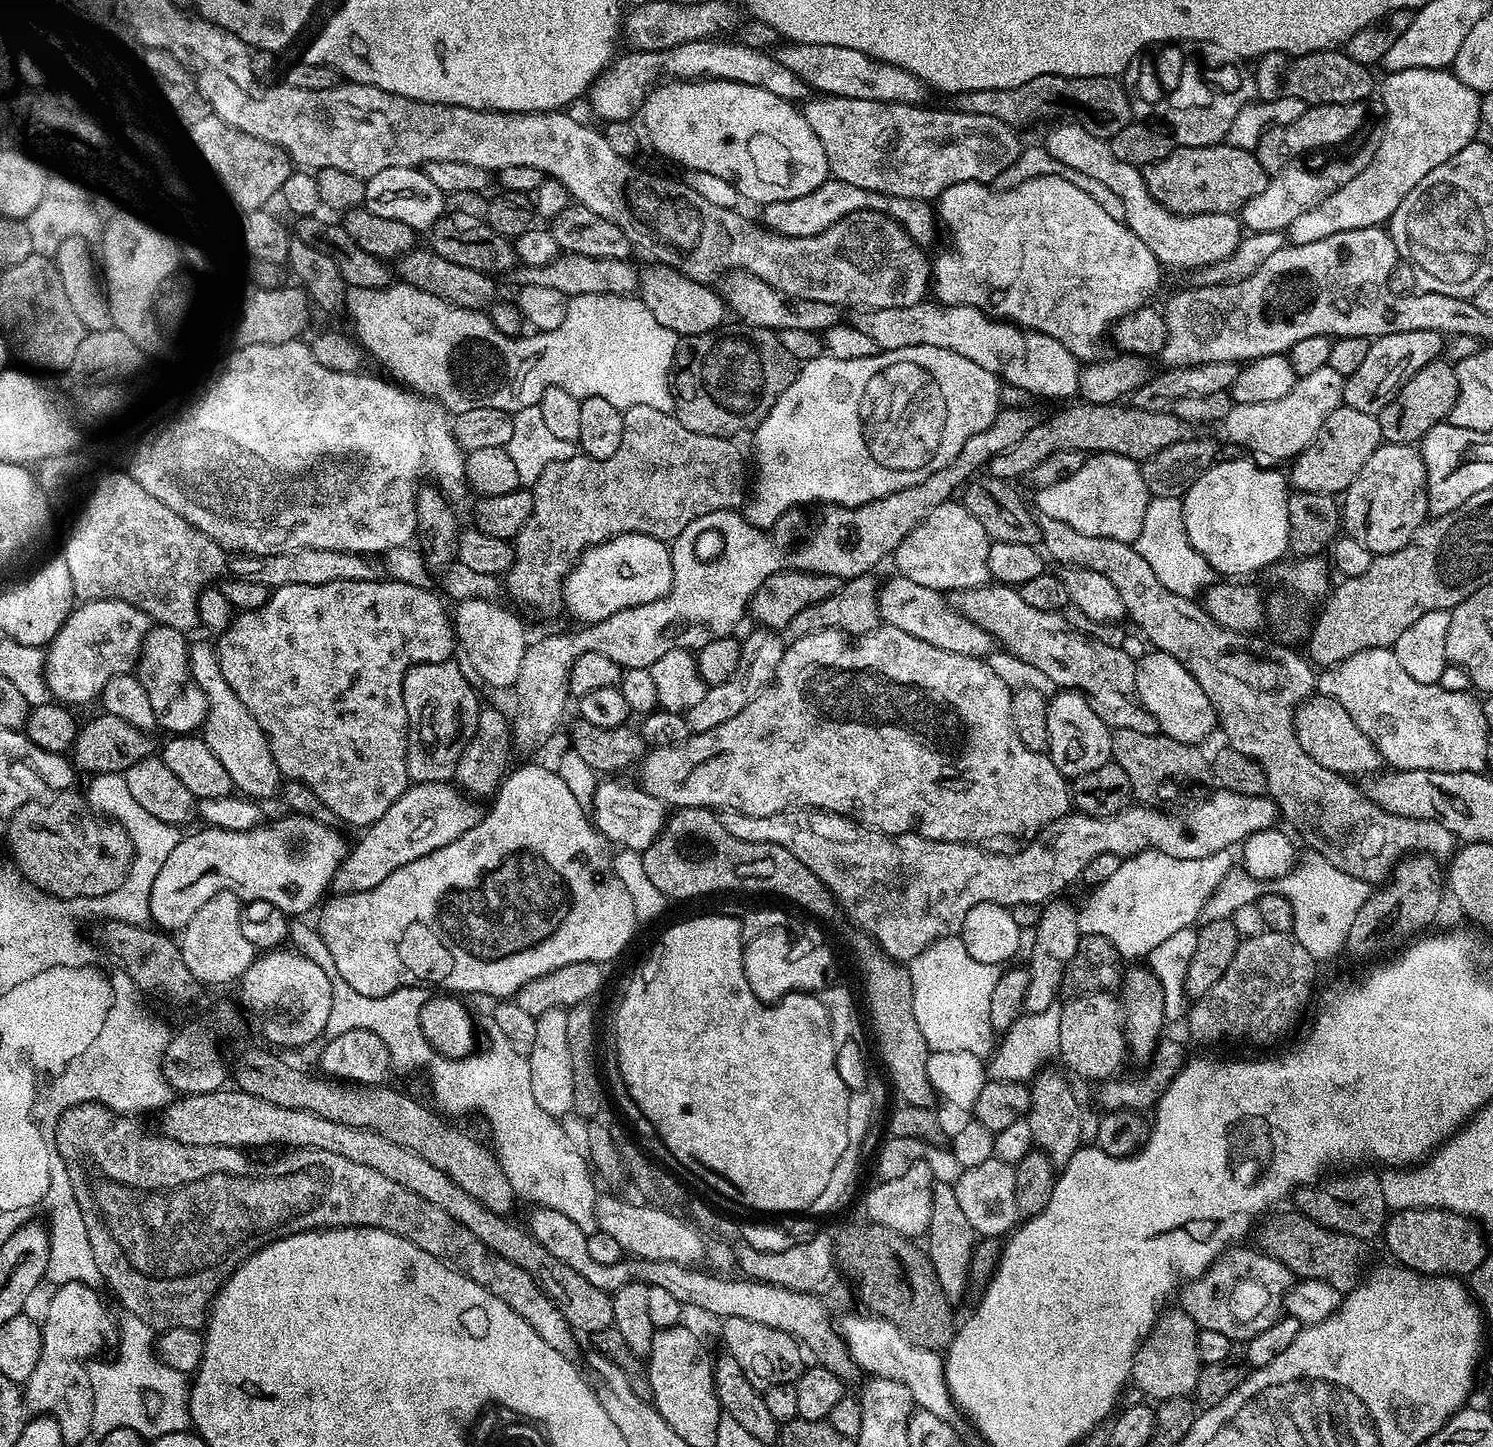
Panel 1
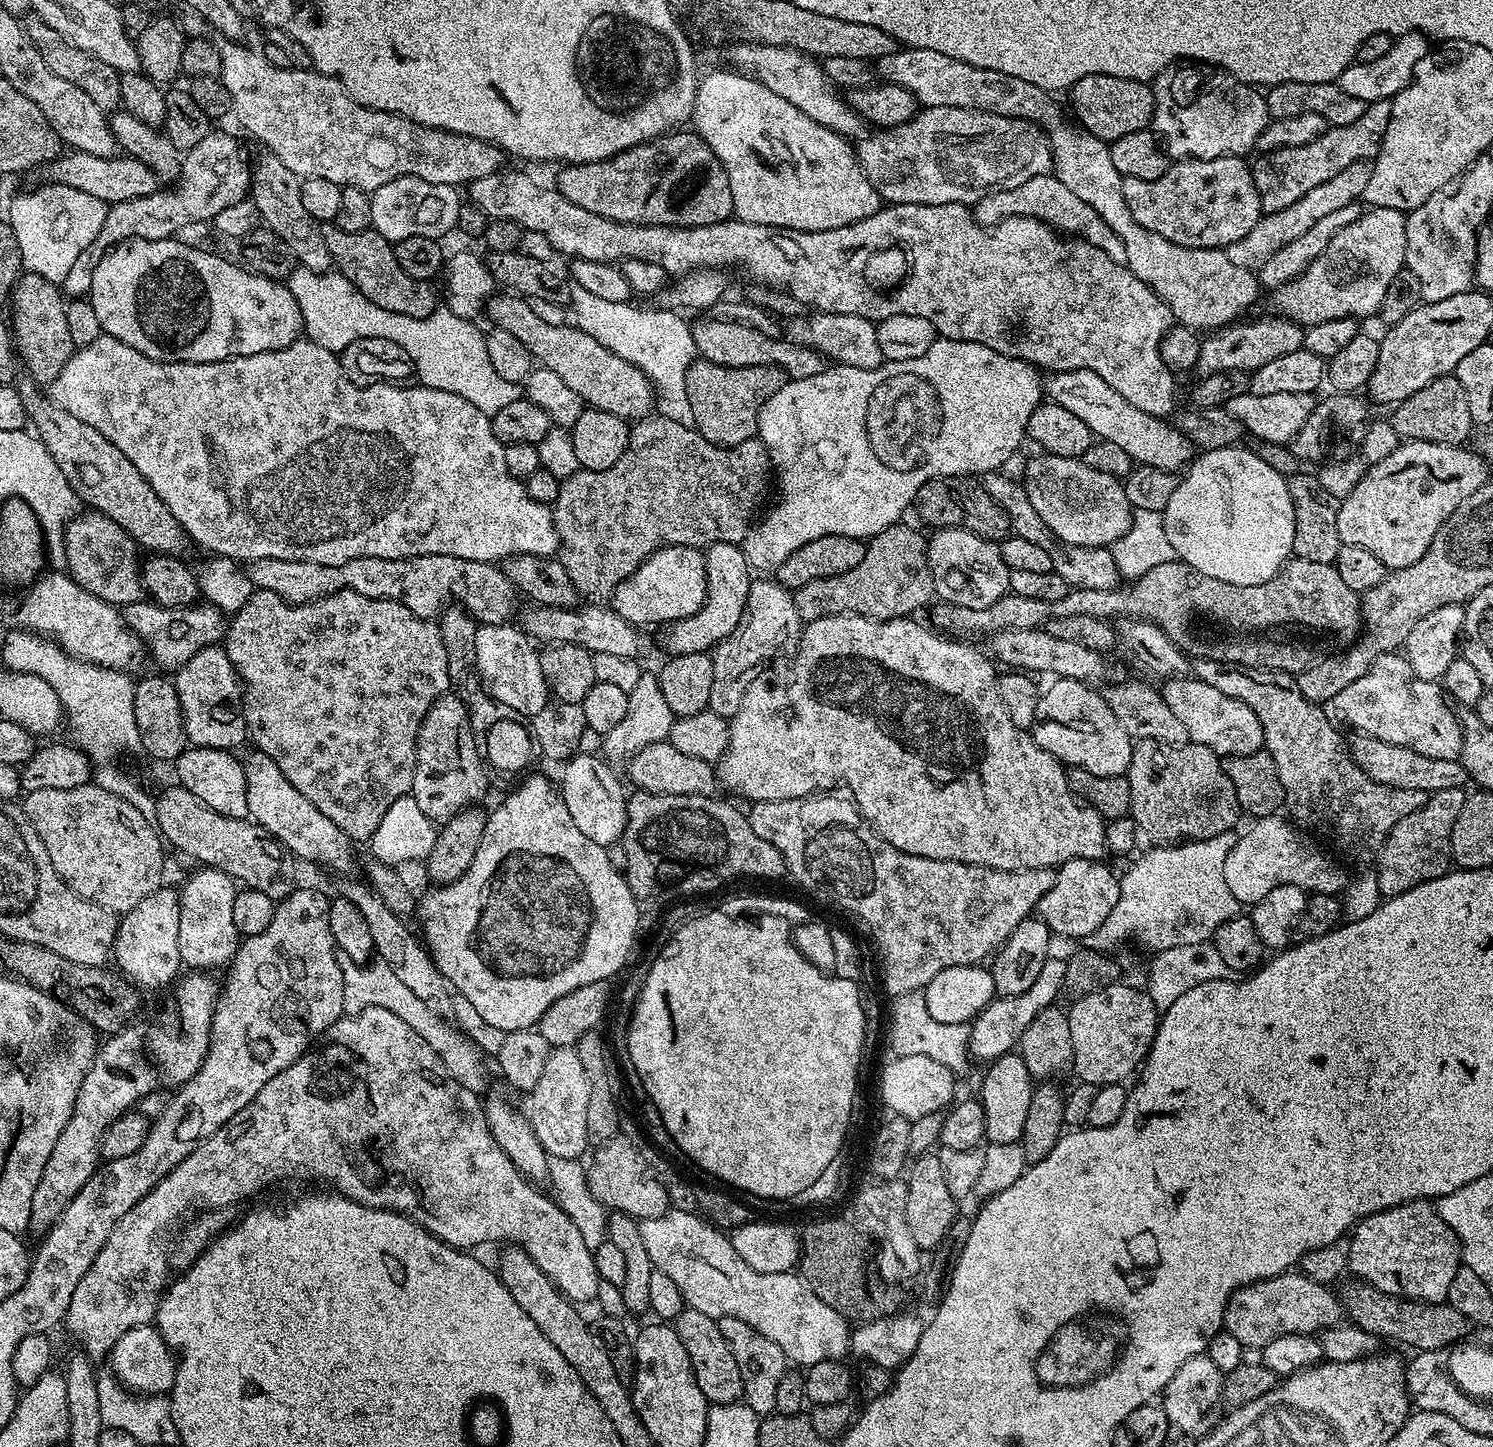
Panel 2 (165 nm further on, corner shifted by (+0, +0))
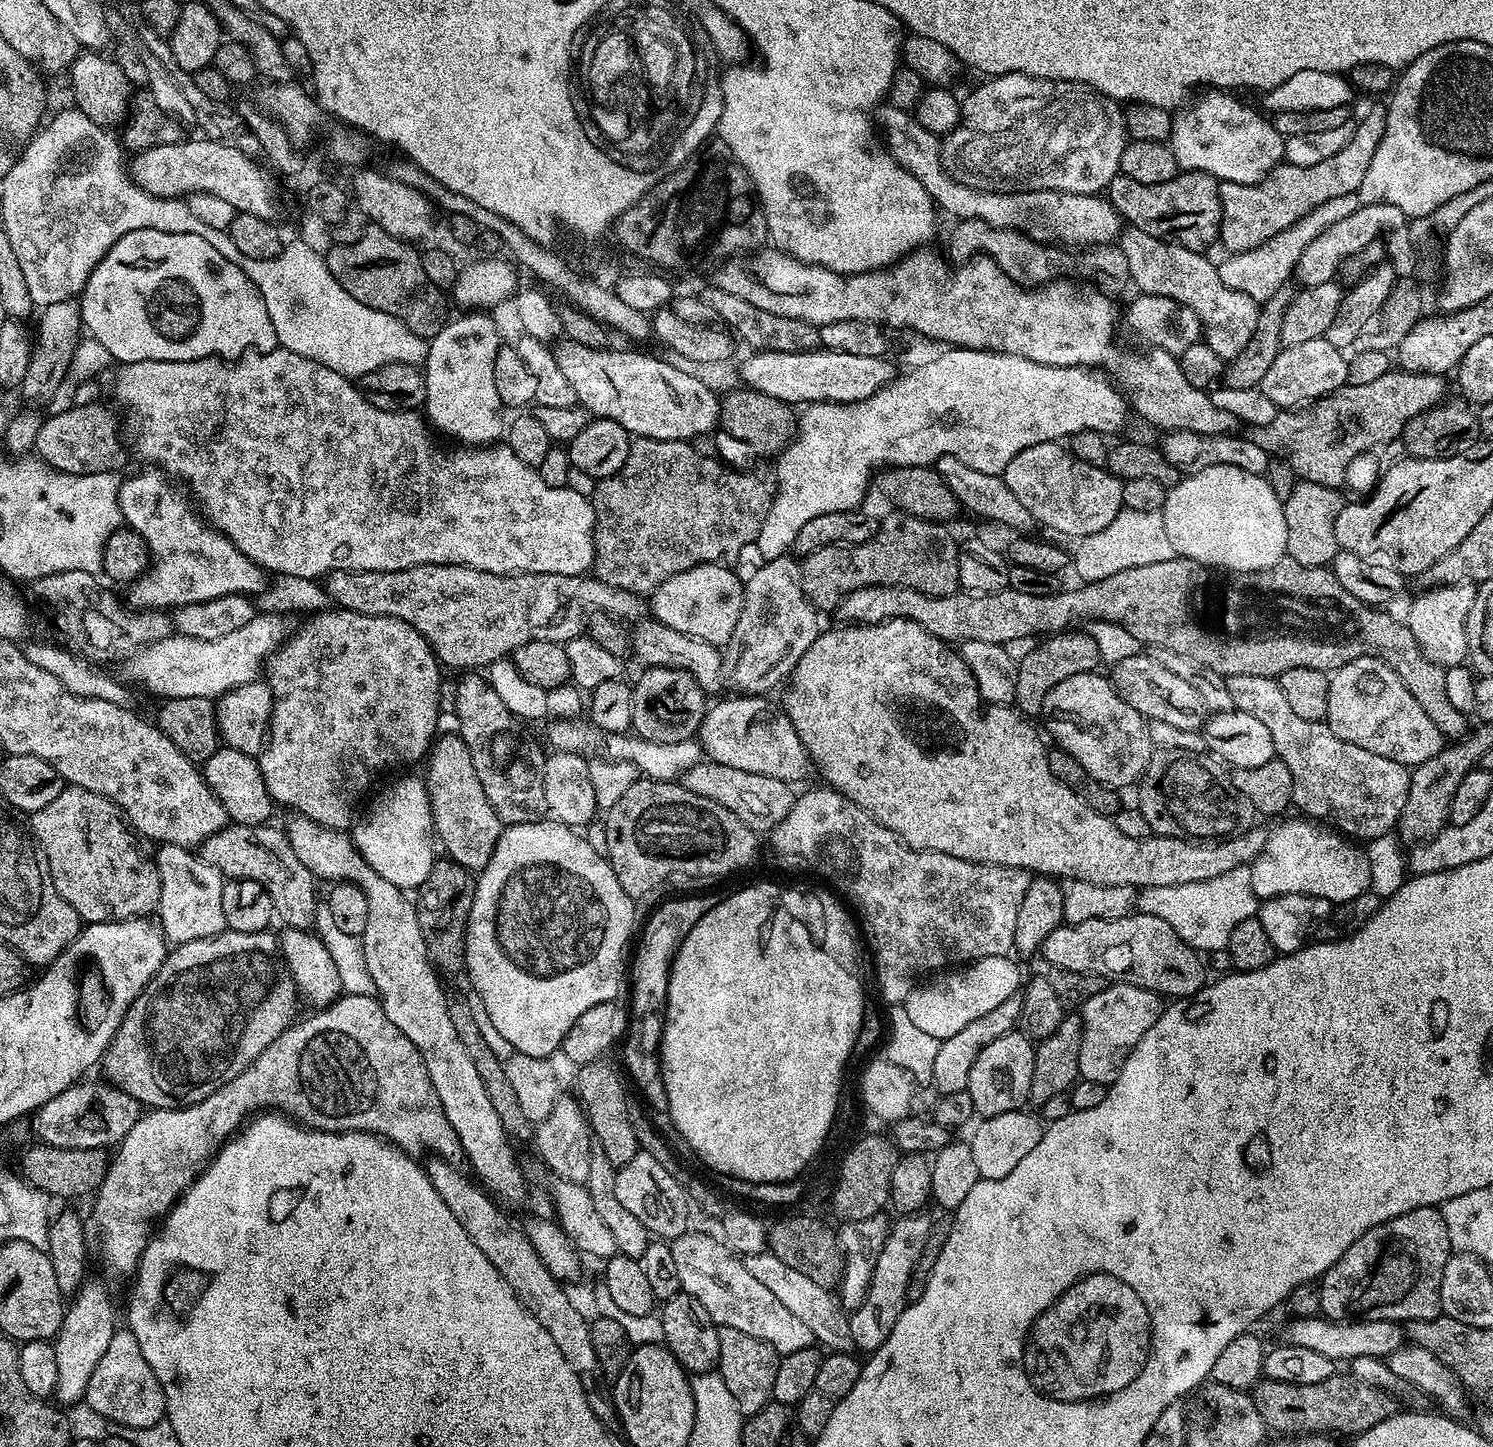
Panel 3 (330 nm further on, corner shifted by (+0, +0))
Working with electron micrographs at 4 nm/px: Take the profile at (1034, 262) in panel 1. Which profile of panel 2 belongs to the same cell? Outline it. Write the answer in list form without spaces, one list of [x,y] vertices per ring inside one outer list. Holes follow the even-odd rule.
[[[501,170],[490,174],[486,178],[478,178],[473,184],[467,185],[466,192],[469,192],[471,203],[476,204],[488,215],[489,221],[505,220],[519,224],[525,232],[537,232],[544,234],[547,241],[553,246],[553,250],[560,256],[575,258],[577,260],[589,260],[590,262],[602,262],[603,264],[616,264],[626,260],[637,260],[638,262],[650,262],[654,266],[662,266],[662,270],[668,272],[669,277],[677,278],[693,272],[696,269],[712,268],[729,270],[728,268],[738,267],[748,272],[748,276],[760,286],[767,286],[777,290],[783,290],[789,296],[800,301],[801,305],[813,304],[816,312],[833,312],[834,314],[858,314],[862,318],[873,322],[879,322],[886,318],[894,318],[894,314],[914,314],[918,318],[926,318],[936,327],[937,337],[946,340],[965,340],[966,342],[978,342],[982,346],[990,346],[990,350],[998,350],[998,354],[1006,354],[1010,358],[1025,360],[1026,363],[1035,366],[1037,369],[1053,372],[1069,372],[1070,370],[1090,370],[1102,378],[1102,382],[1114,386],[1130,406],[1138,406],[1151,416],[1168,418],[1177,411],[1176,405],[1176,380],[1177,377],[1162,362],[1160,343],[1162,338],[1173,327],[1174,321],[1172,311],[1138,278],[1129,270],[1127,264],[1114,262],[1098,246],[1086,242],[1082,238],[1069,238],[1044,224],[1033,217],[1016,216],[1010,217],[994,225],[979,224],[973,216],[973,209],[966,204],[888,204],[882,206],[870,218],[862,218],[850,226],[842,226],[834,230],[822,230],[821,232],[790,232],[761,224],[748,224],[744,220],[730,219],[723,220],[710,226],[701,228],[671,228],[670,226],[650,226],[649,224],[619,224],[610,218],[602,218],[602,214],[594,214],[590,210],[582,210],[582,206],[574,206],[570,198],[566,198],[555,187],[539,184],[532,176],[524,172],[507,172]],[[1050,262],[1050,270],[1044,270],[1044,266]]]

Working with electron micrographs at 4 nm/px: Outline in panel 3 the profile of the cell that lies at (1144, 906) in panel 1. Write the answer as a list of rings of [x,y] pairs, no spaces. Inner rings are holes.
[[[1247,864],[1234,870],[1226,870],[1226,874],[1218,874],[1218,878],[1174,886],[1141,888],[1134,904],[1139,911],[1154,918],[1162,918],[1162,922],[1170,922],[1170,926],[1174,926],[1174,934],[1178,934],[1178,938],[1185,940],[1201,954],[1223,953],[1230,942],[1234,926],[1238,926],[1238,922],[1253,919],[1258,912],[1258,897],[1254,894],[1252,885],[1252,870]]]

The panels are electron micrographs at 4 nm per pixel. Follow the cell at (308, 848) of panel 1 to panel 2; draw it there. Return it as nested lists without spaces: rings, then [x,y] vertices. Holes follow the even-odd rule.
[[[161,886],[154,890],[134,910],[123,913],[118,924],[114,949],[114,964],[133,985],[144,988],[164,988],[181,975],[182,965],[178,954],[178,920],[180,894],[174,887]]]

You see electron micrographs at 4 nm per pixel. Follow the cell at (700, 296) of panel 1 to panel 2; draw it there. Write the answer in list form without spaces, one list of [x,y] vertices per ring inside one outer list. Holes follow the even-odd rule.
[[[713,318],[713,320],[700,320],[691,325],[692,337],[697,353],[703,359],[714,362],[718,366],[741,368],[742,366],[766,366],[779,368],[791,379],[810,378],[826,367],[826,361],[815,348],[800,344],[791,344],[780,336],[767,336],[750,326],[735,324],[729,320]]]

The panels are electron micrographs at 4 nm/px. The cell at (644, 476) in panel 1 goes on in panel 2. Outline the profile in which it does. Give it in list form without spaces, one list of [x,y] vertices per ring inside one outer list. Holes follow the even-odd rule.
[[[649,414],[643,420],[635,421],[631,425],[626,450],[622,454],[622,458],[618,458],[618,462],[614,462],[614,466],[610,466],[610,470],[598,470],[597,472],[579,470],[573,473],[572,476],[561,479],[558,498],[552,508],[552,517],[556,523],[558,538],[560,539],[558,559],[564,564],[566,573],[570,576],[570,581],[585,601],[607,601],[611,597],[613,590],[626,578],[630,578],[630,574],[634,574],[638,570],[638,566],[642,566],[642,562],[654,555],[658,550],[670,546],[686,546],[687,548],[704,550],[707,549],[709,544],[743,545],[748,529],[752,527],[757,519],[756,511],[759,510],[760,503],[763,502],[764,495],[768,492],[768,480],[770,484],[770,477],[773,472],[772,460],[768,456],[766,446],[758,438],[753,438],[744,444],[735,446],[721,446],[710,443],[695,428],[682,426],[680,423],[674,422],[669,416]]]

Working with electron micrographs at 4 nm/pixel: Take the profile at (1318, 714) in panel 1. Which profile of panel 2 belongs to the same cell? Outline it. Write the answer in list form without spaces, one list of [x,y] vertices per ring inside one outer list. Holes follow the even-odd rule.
[[[1363,734],[1357,735],[1355,738],[1356,740],[1353,744],[1350,744],[1352,760],[1363,769],[1366,776],[1380,785],[1394,786],[1395,788],[1404,790],[1422,790],[1431,794],[1441,792],[1442,790],[1464,788],[1469,783],[1468,771],[1462,766],[1459,760],[1428,758],[1426,755],[1418,753],[1412,747],[1382,742],[1380,739],[1374,739],[1372,736]]]

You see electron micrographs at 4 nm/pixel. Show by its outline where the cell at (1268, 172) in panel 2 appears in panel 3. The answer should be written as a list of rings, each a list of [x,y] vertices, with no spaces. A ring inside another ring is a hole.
[[[1384,106],[1370,109],[1364,117],[1356,120],[1354,138],[1350,138],[1338,154],[1314,166],[1281,162],[1256,184],[1221,183],[1219,243],[1224,244],[1223,251],[1231,254],[1254,250],[1254,246],[1262,246],[1262,242],[1274,238],[1274,234],[1282,234],[1282,230],[1294,226],[1298,218],[1306,218],[1314,206],[1322,206],[1322,202],[1330,202],[1330,198],[1338,198],[1342,194],[1359,193],[1362,178],[1366,178],[1366,170],[1370,170],[1370,162],[1374,159],[1374,150],[1378,150],[1378,142],[1382,142],[1382,134],[1386,134],[1387,113]]]

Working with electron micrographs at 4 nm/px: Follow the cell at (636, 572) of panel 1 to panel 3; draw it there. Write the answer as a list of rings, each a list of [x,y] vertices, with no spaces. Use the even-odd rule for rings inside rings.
[[[723,563],[699,564],[690,570],[682,570],[682,574],[674,574],[670,578],[666,578],[666,582],[662,582],[662,586],[658,586],[656,591],[651,593],[651,615],[658,622],[670,626],[670,630],[682,630],[682,634],[694,634],[698,638],[702,638],[702,642],[710,642],[717,646],[731,645],[732,635],[738,626],[738,618],[742,614],[744,605],[745,581],[739,580],[728,568],[731,567],[725,566]]]

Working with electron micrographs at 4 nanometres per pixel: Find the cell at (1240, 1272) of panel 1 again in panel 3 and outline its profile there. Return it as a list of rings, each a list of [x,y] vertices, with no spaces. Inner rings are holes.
[[[1306,1316],[1291,1321],[1288,1328],[1287,1343],[1294,1346],[1306,1346],[1306,1350],[1314,1350],[1318,1354],[1326,1354],[1334,1362],[1351,1362],[1354,1358],[1374,1356],[1386,1358],[1406,1343],[1406,1332],[1397,1321],[1394,1320],[1329,1320]]]

